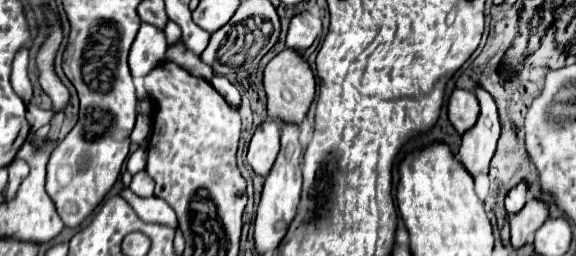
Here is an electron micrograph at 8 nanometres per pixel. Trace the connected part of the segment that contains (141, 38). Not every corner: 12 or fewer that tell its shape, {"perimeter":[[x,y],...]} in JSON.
{"perimeter":[[151,24],[129,50],[129,68],[138,99],[144,76],[165,62],[165,34]]}

